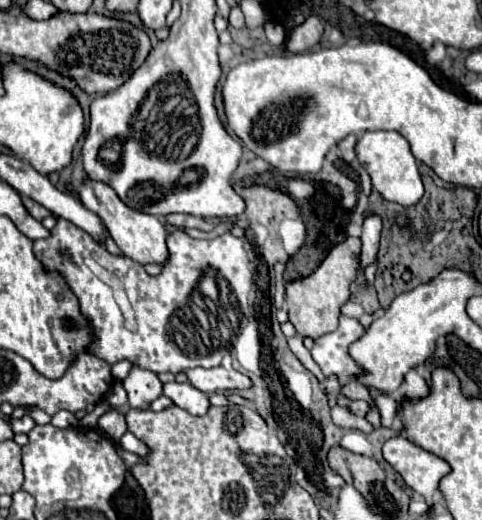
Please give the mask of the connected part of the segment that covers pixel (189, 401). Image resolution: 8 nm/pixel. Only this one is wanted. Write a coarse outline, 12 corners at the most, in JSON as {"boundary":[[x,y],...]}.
{"boundary":[[163,384],[163,394],[189,414],[203,416],[209,400],[193,384]]}

